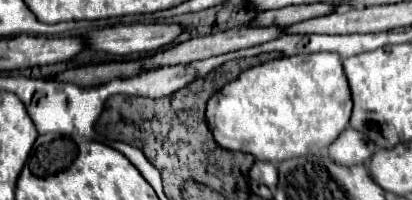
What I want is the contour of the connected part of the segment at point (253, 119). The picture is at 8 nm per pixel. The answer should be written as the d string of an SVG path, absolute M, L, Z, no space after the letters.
M312 53L274 59L242 71L234 81L216 91L206 109L206 123L224 149L256 155L260 161L280 163L292 157L316 153L338 139L352 113L352 93L342 71L342 59L336 53Z

